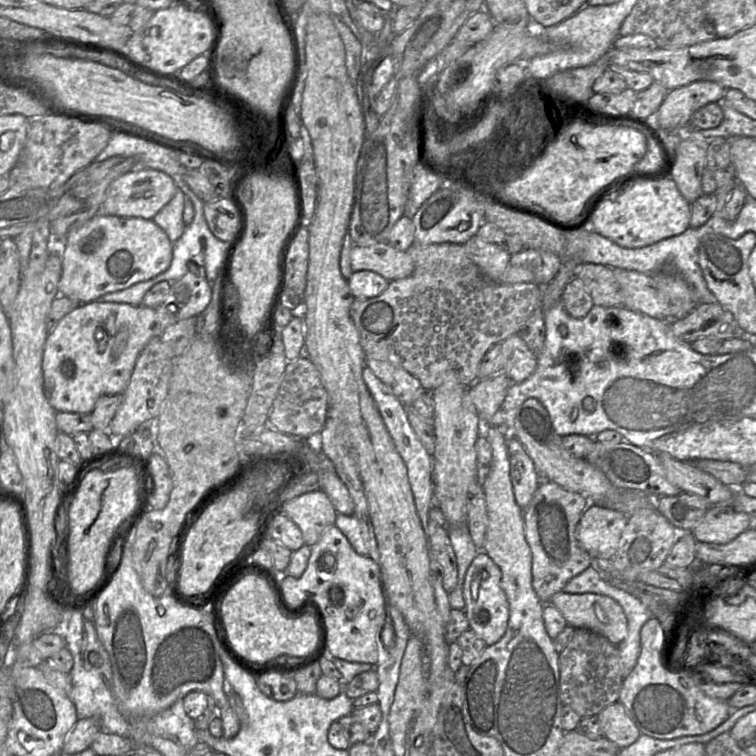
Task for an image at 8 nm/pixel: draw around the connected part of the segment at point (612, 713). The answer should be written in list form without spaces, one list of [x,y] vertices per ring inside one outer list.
[[[619,701],[605,707],[597,716],[603,736],[619,749],[630,746],[641,735],[625,707]]]

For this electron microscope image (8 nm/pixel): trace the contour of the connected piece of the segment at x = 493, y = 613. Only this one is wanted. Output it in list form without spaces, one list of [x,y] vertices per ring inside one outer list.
[[[479,550],[469,566],[463,585],[464,612],[472,629],[487,646],[497,643],[505,634],[509,621],[509,603],[501,586],[502,572],[499,566]]]

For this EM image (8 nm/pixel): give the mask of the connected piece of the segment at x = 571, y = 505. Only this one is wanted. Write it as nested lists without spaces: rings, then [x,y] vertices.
[[[545,480],[524,509],[525,537],[532,553],[532,585],[544,605],[550,604],[551,598],[562,591],[570,579],[593,566],[593,558],[577,538],[581,515],[592,504],[595,503],[582,494]]]

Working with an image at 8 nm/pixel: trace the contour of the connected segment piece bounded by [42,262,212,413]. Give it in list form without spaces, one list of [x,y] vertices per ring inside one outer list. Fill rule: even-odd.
[[[193,262],[189,263],[189,271],[181,279],[170,284],[170,301],[157,307],[93,301],[81,304],[59,321],[47,336],[42,362],[45,395],[57,412],[91,413],[101,396],[123,394],[131,379],[136,361],[149,341],[156,336],[161,337],[169,325],[183,319],[197,317],[207,308],[212,299],[212,285],[206,278],[205,268]],[[120,330],[128,330],[126,347],[117,359],[113,359],[114,338]]]

